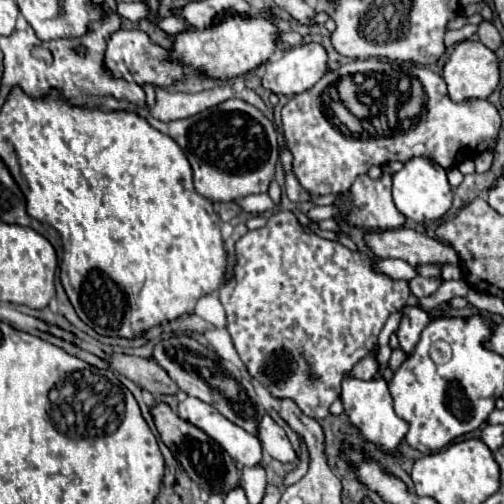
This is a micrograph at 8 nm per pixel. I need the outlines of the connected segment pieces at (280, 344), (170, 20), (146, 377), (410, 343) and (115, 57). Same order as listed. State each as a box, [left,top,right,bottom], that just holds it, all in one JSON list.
[[220,211,410,419],[156,17,186,33],[110,355,178,395],[396,307,430,355],[104,31,186,85]]

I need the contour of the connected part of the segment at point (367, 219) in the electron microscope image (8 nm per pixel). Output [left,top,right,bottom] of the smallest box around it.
[338,173,406,231]

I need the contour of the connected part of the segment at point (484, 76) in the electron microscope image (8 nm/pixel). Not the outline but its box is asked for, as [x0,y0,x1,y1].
[442,39,498,103]

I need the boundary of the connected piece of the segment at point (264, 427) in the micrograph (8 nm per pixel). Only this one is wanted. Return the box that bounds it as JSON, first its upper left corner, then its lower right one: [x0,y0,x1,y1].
[258,415,296,463]

